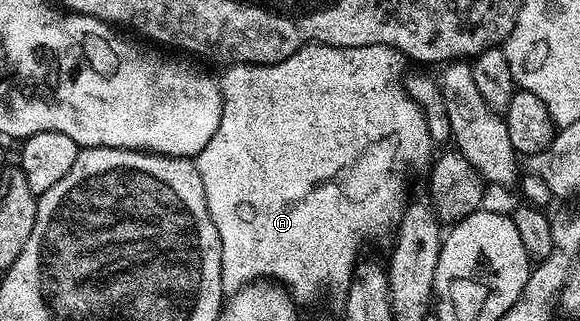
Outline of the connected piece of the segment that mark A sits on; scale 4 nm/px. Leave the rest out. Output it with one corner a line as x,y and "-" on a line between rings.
310,44
299,48
287,60
270,66
251,66
233,64
225,75
220,75
221,103
223,112
215,136
195,155
199,180
203,180
203,192
207,200
207,212
219,232
221,241
221,288
225,292
236,292
242,286
256,280
276,280
291,291
298,303
304,304
308,298
317,298
320,294
344,295
349,282
359,265
357,257
368,242
388,239
396,231
405,212
409,194
409,173
412,170
424,171
434,157
435,144
427,132
427,120
421,106
407,89
406,59
390,46
360,46
343,48
342,46
322,46

